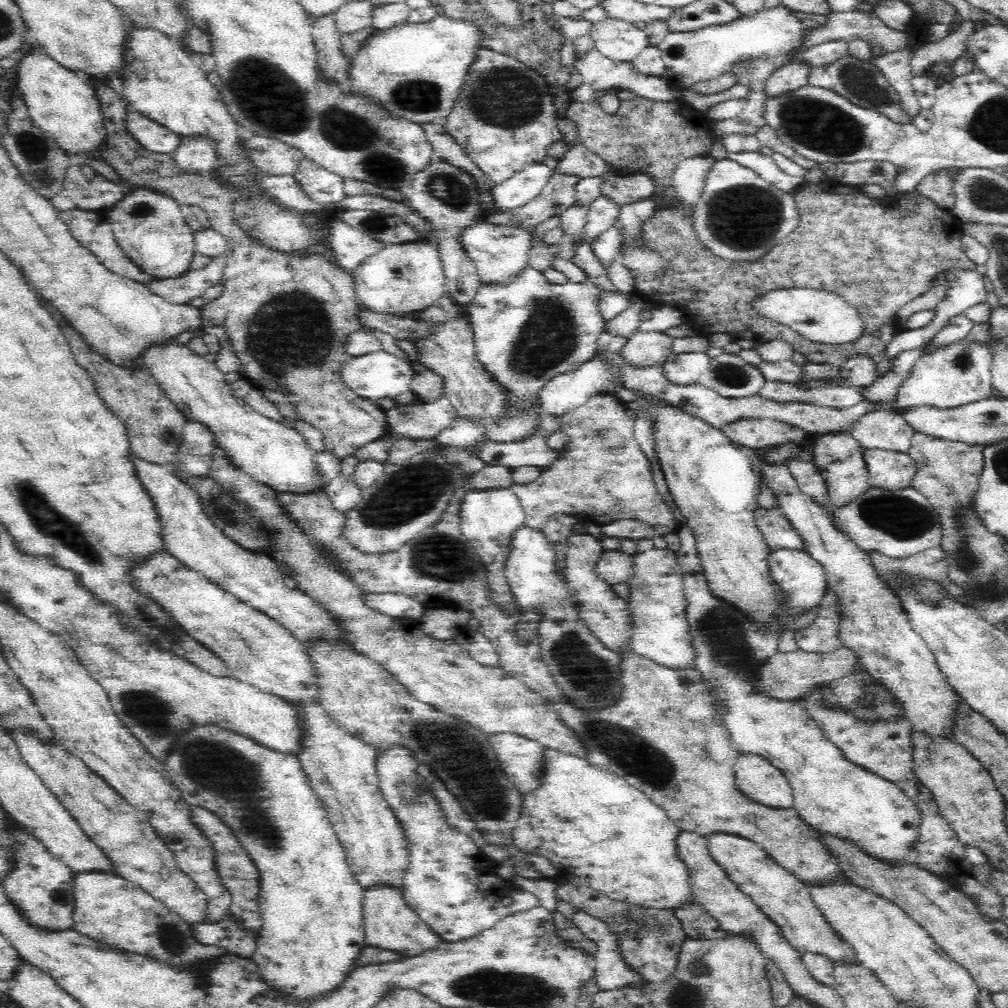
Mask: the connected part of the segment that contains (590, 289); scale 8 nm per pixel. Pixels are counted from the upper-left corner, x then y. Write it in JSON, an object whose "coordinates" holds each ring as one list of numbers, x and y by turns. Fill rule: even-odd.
{"coordinates":[[527,269,525,276,520,278,516,284,512,286,480,286,477,295,475,296,473,302,468,305,469,321,472,323,472,328,474,329,474,335,476,335,476,347,478,347,478,357,486,363,486,367,506,385,510,387,512,391,512,397,520,403,529,403,532,397,538,397,539,390,542,385,552,376,556,376,559,372,564,372,565,370,574,370,579,364,582,364,585,360,588,360,591,356,597,353,597,348,599,345,600,336,605,332,605,326,607,323,606,317,602,315,602,307,600,307,600,302,608,296,610,290,606,287,602,287,598,281,592,281,588,278,584,279,582,282,573,282,566,284,553,284,550,283,542,273,534,271,534,269]]}

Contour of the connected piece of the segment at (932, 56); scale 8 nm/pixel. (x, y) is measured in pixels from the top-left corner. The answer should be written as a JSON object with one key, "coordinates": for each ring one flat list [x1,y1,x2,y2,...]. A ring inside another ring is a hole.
{"coordinates":[[962,27,956,34,950,34,941,41,929,42,920,49,916,49,913,53,912,74,915,76,924,73,925,68,932,61,956,60,964,54,968,47,966,40,964,40,964,32,966,32,966,28]]}

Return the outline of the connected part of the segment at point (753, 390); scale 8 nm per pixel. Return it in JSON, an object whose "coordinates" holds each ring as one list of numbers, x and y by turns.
{"coordinates":[[724,352,711,359,709,370,697,383,726,398,744,398,760,394,766,377,756,365,746,362,740,355]]}

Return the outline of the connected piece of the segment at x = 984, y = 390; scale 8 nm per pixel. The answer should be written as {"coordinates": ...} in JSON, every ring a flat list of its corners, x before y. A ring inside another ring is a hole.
{"coordinates":[[961,341,954,342,934,354,921,356,908,380,903,382,904,386,898,390,898,408,922,403,932,403,940,407,962,406,992,396,991,356,992,352,983,348,980,342,966,344]]}

